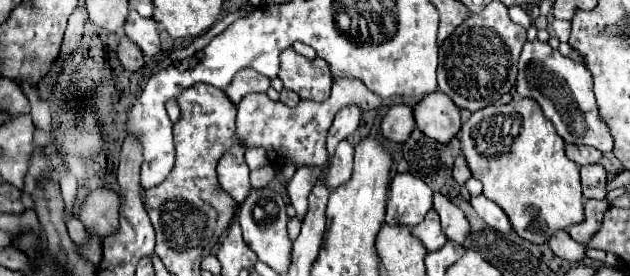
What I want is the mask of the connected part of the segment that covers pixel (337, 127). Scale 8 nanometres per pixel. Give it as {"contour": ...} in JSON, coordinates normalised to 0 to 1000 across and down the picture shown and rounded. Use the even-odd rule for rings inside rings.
{"contour":[[[554,380],[551,395],[541,395],[535,417],[532,417],[532,438],[522,467],[522,511],[519,511],[519,554],[522,554],[522,583],[532,554],[532,533],[538,511],[551,504],[570,453],[570,431],[573,431],[573,395],[563,395],[563,380]]]}

